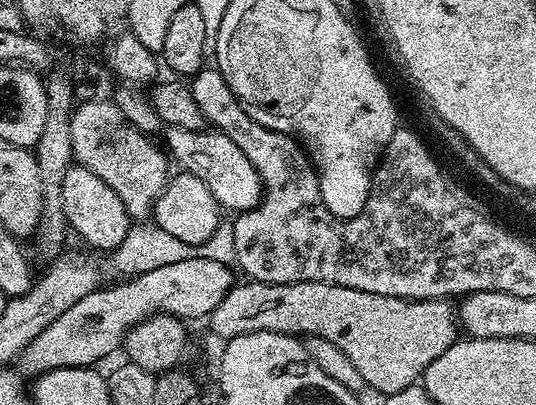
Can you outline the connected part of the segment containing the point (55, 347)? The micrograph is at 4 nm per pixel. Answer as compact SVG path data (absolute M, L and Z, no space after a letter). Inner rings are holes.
M195 256L186 262L173 262L171 266L158 266L158 270L143 272L141 276L109 283L96 292L86 294L74 302L66 314L54 318L42 334L24 347L22 361L31 374L49 372L55 368L87 368L99 365L103 356L120 352L124 338L131 328L155 314L179 316L191 322L195 316L211 317L212 312L232 289L234 277L229 265L214 258Z

